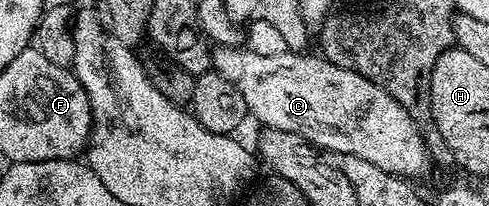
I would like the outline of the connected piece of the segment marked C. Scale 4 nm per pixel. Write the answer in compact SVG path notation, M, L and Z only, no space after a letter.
M217 46L212 49L211 52L211 68L212 71L218 72L223 78L227 78L227 82L231 82L231 86L235 86L235 90L239 90L239 94L243 94L243 102L245 103L248 115L250 117L253 116L258 120L258 125L274 128L275 130L291 130L295 134L299 134L304 138L304 140L310 140L312 144L317 148L326 148L327 150L331 150L332 152L338 152L339 154L355 154L355 158L363 158L367 162L371 162L371 166L379 166L379 170L387 170L392 174L392 176L400 176L402 178L414 178L413 176L421 176L425 171L429 168L429 159L431 159L431 153L427 147L426 137L421 137L422 129L417 125L416 122L411 118L411 114L408 110L406 110L403 106L399 106L399 102L395 102L395 98L391 98L391 94L387 94L387 90L383 90L379 86L375 86L375 82L371 82L367 78L363 78L363 74L359 74L355 70L347 70L343 66L335 66L332 64L330 60L325 59L324 56L320 54L314 54L314 56L305 56L309 54L302 54L297 50L280 50L281 52L252 52L249 48L241 48L242 46Z

